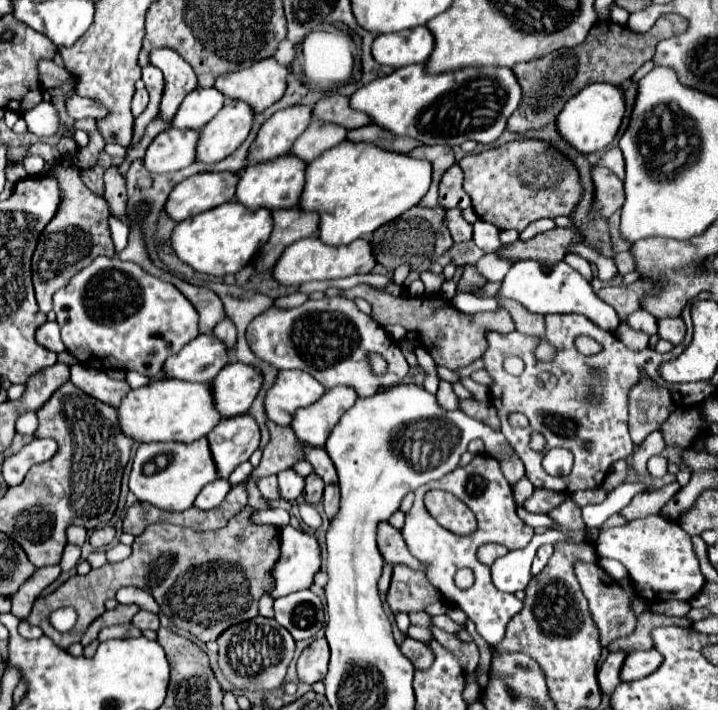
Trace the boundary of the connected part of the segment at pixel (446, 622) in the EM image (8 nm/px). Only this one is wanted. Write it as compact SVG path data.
M443 614L443 616L433 616L433 618L431 618L431 624L437 626L437 628L441 628L441 630L445 630L445 632L451 632L451 634L455 634L455 632L461 628L459 624L455 624L455 622L453 622L449 616L445 616L445 614Z

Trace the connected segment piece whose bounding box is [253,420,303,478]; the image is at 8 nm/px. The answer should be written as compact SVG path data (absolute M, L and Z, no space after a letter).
M267 420L267 430L271 434L269 444L263 448L261 464L253 470L255 478L279 474L279 470L291 468L297 460L303 460L301 442L295 438L289 426L275 426L275 422Z

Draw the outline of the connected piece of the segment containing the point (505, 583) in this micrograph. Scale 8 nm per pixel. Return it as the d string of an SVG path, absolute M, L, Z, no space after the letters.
M547 530L545 534L535 534L533 540L525 548L511 550L507 556L495 560L491 566L491 576L493 576L495 586L501 592L525 590L525 586L531 580L529 570L531 570L531 562L535 558L537 548L541 544L557 542L557 540L567 540L567 534L563 534L561 530Z

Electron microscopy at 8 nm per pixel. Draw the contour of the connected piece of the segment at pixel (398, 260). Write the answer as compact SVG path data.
M411 208L407 210L401 218L385 224L383 228L377 228L371 234L371 244L373 244L373 254L377 264L395 270L401 264L411 266L413 270L419 268L423 262L433 262L439 260L445 252L451 250L453 240L451 234L447 230L447 226L443 224L443 212L437 210L425 210L425 208Z

